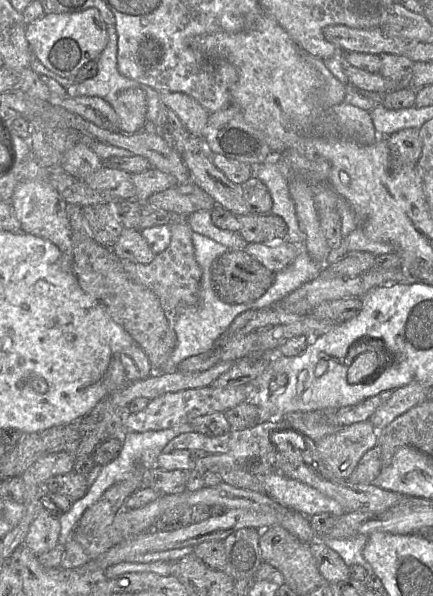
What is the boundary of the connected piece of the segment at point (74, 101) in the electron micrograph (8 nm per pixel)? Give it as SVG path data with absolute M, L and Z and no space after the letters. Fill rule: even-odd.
M51 94L48 102L81 116L101 129L110 132L122 132L118 115L111 105L100 97L53 97Z

